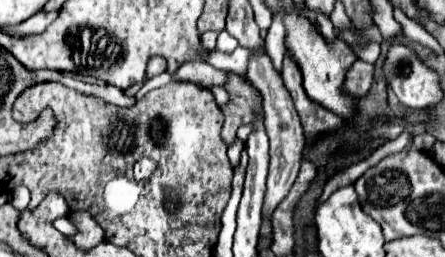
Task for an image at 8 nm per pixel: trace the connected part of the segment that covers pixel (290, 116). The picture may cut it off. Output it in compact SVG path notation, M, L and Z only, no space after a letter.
M252 56L246 76L264 96L264 114L266 114L264 126L266 126L266 134L270 138L270 174L268 174L268 190L266 190L266 198L264 198L264 214L270 216L274 212L274 208L280 204L280 200L290 192L290 188L298 176L306 138L302 138L302 124L300 124L298 112L294 110L290 92L286 90L280 74L272 68L270 58L268 56Z

